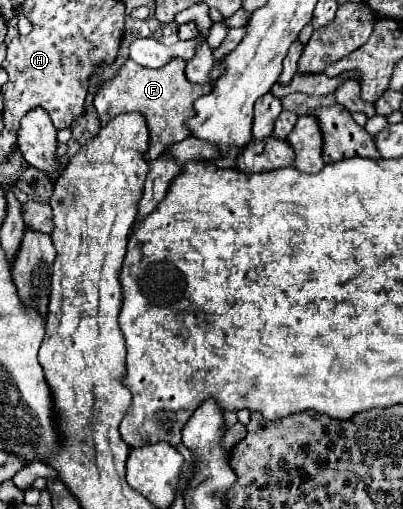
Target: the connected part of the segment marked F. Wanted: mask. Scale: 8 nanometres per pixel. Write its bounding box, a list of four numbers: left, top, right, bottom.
[95,57,211,159]

